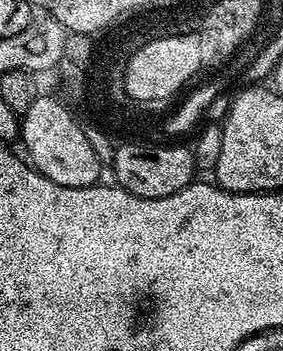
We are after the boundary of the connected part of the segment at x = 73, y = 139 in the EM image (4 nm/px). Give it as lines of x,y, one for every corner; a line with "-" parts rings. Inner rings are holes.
40,96
22,116
19,137
28,149
26,158
39,174
66,188
86,188
101,181
102,167
87,140
87,129
59,97

